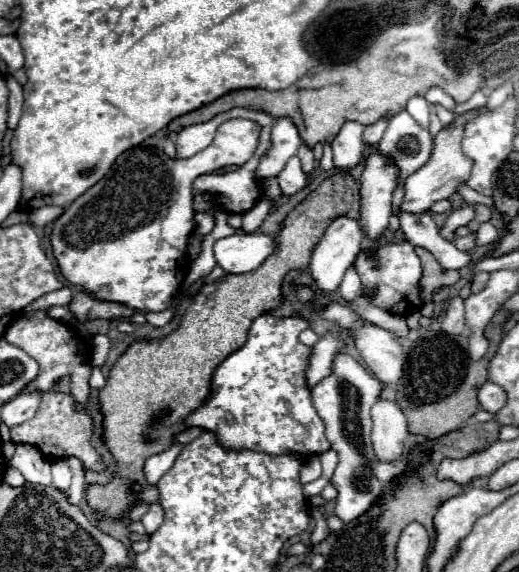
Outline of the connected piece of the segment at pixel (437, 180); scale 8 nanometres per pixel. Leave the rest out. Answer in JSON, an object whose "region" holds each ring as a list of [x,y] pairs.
{"region":[[[478,114],[460,116],[454,122],[452,128],[442,128],[440,130],[440,134],[434,138],[434,150],[432,150],[430,160],[420,170],[416,170],[414,174],[410,174],[406,178],[406,182],[404,182],[404,198],[402,198],[400,206],[398,206],[398,212],[408,212],[408,214],[428,212],[434,202],[448,200],[456,192],[456,186],[460,182],[468,180],[470,170],[472,170],[472,160],[462,154],[462,134],[464,134],[464,124],[468,120],[474,120],[476,116]]]}

